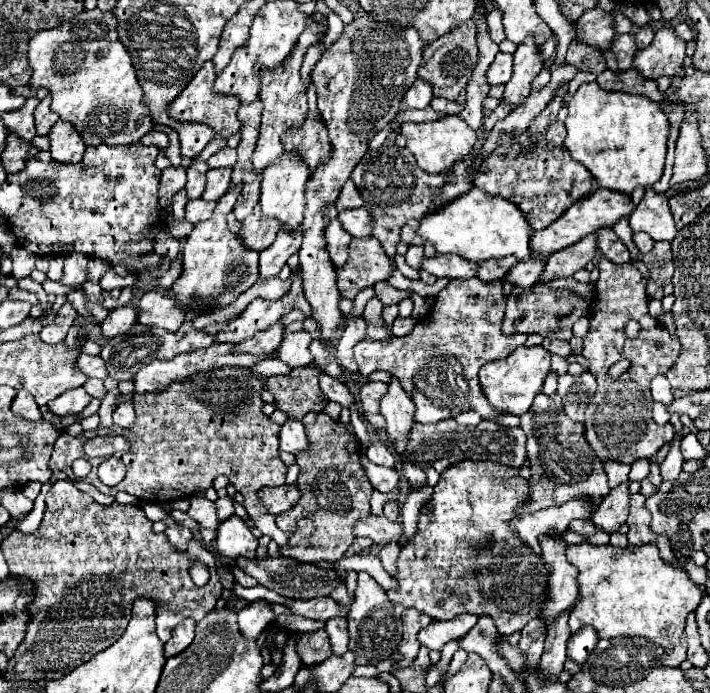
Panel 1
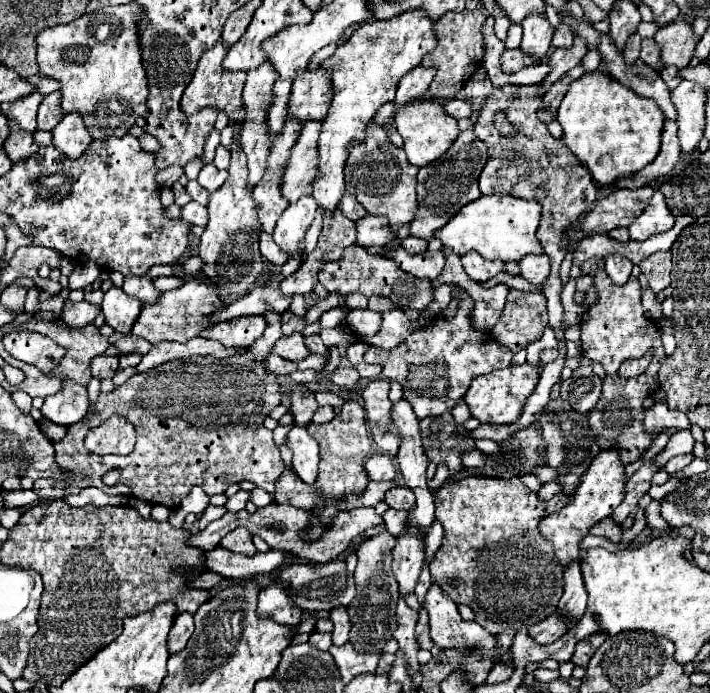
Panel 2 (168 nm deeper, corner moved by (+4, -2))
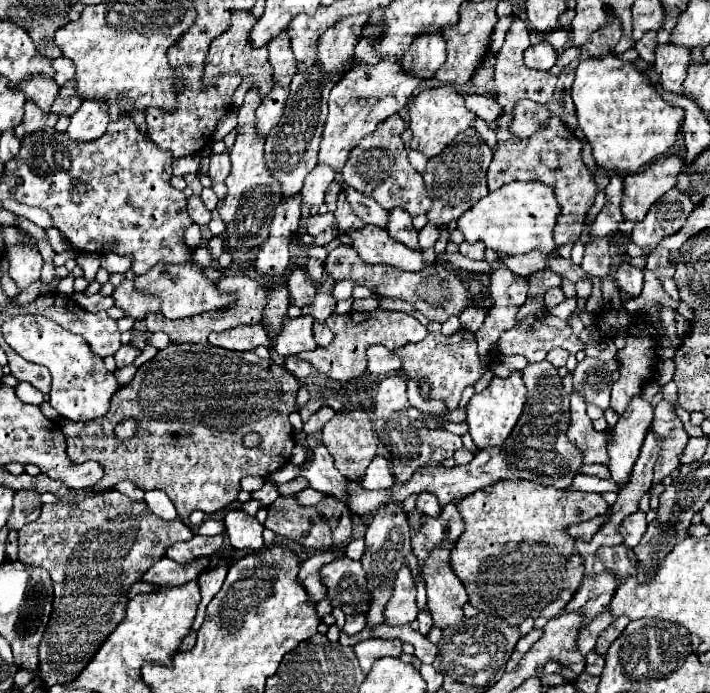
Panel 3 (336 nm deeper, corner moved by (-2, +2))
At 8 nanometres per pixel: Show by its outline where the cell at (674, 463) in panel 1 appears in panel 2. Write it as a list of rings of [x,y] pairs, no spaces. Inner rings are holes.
[[[676,455],[676,457],[672,457],[672,459],[664,465],[664,469],[666,469],[670,475],[674,475],[674,473],[678,473],[680,469],[684,469],[692,459],[694,459],[694,455]]]

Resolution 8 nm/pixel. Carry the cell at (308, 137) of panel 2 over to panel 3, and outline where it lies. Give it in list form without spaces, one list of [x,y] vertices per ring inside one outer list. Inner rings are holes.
[[[388,57],[378,65],[356,65],[332,91],[328,99],[328,121],[324,127],[324,137],[320,143],[318,161],[332,165],[340,171],[348,159],[348,153],[370,135],[380,121],[386,121],[400,109],[404,109],[412,99],[418,87],[422,85],[420,77],[412,77],[404,67]]]

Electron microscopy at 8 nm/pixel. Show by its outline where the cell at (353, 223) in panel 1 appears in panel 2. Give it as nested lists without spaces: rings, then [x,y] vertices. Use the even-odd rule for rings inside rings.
[[[366,215],[360,221],[356,221],[356,231],[358,231],[358,245],[362,247],[386,245],[396,237],[394,233],[390,233],[386,217],[376,215]]]

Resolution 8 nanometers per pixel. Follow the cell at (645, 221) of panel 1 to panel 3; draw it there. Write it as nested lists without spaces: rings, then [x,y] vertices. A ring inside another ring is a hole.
[[[670,189],[658,203],[652,205],[644,221],[634,225],[632,241],[638,247],[654,249],[664,237],[674,235],[684,227],[692,209],[692,201],[688,201],[682,191]]]

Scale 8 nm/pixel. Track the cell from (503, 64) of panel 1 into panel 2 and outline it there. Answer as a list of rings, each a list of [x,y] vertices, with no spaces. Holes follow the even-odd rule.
[[[514,49],[514,51],[504,51],[502,53],[502,71],[504,73],[516,73],[516,71],[520,71],[522,67],[526,67],[526,57],[522,57],[522,53],[518,53],[518,49]]]

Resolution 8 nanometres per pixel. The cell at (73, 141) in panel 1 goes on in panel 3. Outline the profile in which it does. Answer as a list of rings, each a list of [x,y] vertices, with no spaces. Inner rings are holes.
[[[86,99],[80,105],[80,109],[70,117],[68,135],[72,139],[80,139],[80,141],[98,139],[98,137],[104,135],[108,121],[110,121],[108,107],[100,101]]]

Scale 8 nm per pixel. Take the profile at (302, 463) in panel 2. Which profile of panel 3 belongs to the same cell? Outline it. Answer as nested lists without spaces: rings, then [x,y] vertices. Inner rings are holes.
[[[322,445],[314,449],[314,457],[310,463],[304,465],[302,475],[310,481],[312,489],[328,493],[342,503],[348,503],[348,479],[340,475],[340,471],[334,467],[332,455]]]

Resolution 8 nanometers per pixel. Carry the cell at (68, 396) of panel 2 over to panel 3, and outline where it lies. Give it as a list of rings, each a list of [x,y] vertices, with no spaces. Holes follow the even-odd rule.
[[[42,315],[8,317],[2,325],[6,343],[24,359],[42,363],[52,373],[50,405],[70,421],[92,421],[104,417],[110,409],[110,399],[122,387],[112,371],[106,369],[102,357],[94,355],[84,337],[60,327],[54,319]]]

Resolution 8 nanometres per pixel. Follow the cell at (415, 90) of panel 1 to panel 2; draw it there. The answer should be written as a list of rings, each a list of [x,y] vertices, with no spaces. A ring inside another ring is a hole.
[[[422,67],[412,69],[398,83],[398,91],[396,91],[394,103],[398,107],[406,107],[406,105],[410,105],[414,101],[424,99],[428,95],[428,87],[430,87],[432,79],[434,79],[434,69],[422,69]]]

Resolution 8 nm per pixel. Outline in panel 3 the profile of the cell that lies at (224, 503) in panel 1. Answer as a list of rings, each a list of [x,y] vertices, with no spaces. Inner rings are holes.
[[[266,481],[262,489],[258,489],[258,491],[254,491],[254,493],[252,493],[252,499],[260,501],[262,505],[270,505],[270,503],[272,503],[272,501],[276,501],[278,497],[280,497],[278,485],[276,485],[276,483],[272,483],[272,481]]]

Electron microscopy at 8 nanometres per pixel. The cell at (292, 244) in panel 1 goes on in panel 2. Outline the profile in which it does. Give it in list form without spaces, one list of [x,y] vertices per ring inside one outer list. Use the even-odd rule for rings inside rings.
[[[302,197],[302,201],[288,205],[286,211],[280,215],[272,237],[276,245],[284,253],[288,253],[288,257],[298,259],[302,255],[300,243],[304,241],[306,231],[314,221],[314,215],[316,215],[314,197]]]

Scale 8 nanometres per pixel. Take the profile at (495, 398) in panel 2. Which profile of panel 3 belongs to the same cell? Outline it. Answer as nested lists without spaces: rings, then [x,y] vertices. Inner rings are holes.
[[[512,373],[506,379],[494,377],[482,393],[476,393],[466,407],[466,413],[468,413],[466,423],[470,427],[468,433],[472,435],[472,441],[476,443],[476,447],[486,449],[490,445],[502,445],[512,433],[524,409],[524,403],[526,403],[526,387],[524,387],[524,379],[520,373]]]

